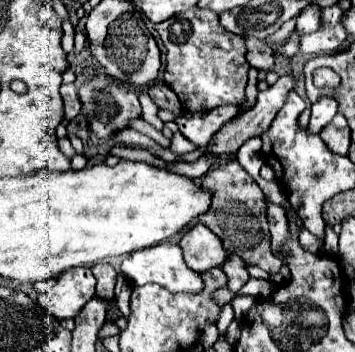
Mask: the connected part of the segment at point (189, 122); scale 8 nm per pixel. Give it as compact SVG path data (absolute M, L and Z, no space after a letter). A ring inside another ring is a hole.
M217 106L215 110L203 114L203 116L193 116L193 114L183 114L175 118L181 134L191 140L195 146L207 146L213 134L231 118L239 114L239 106Z

